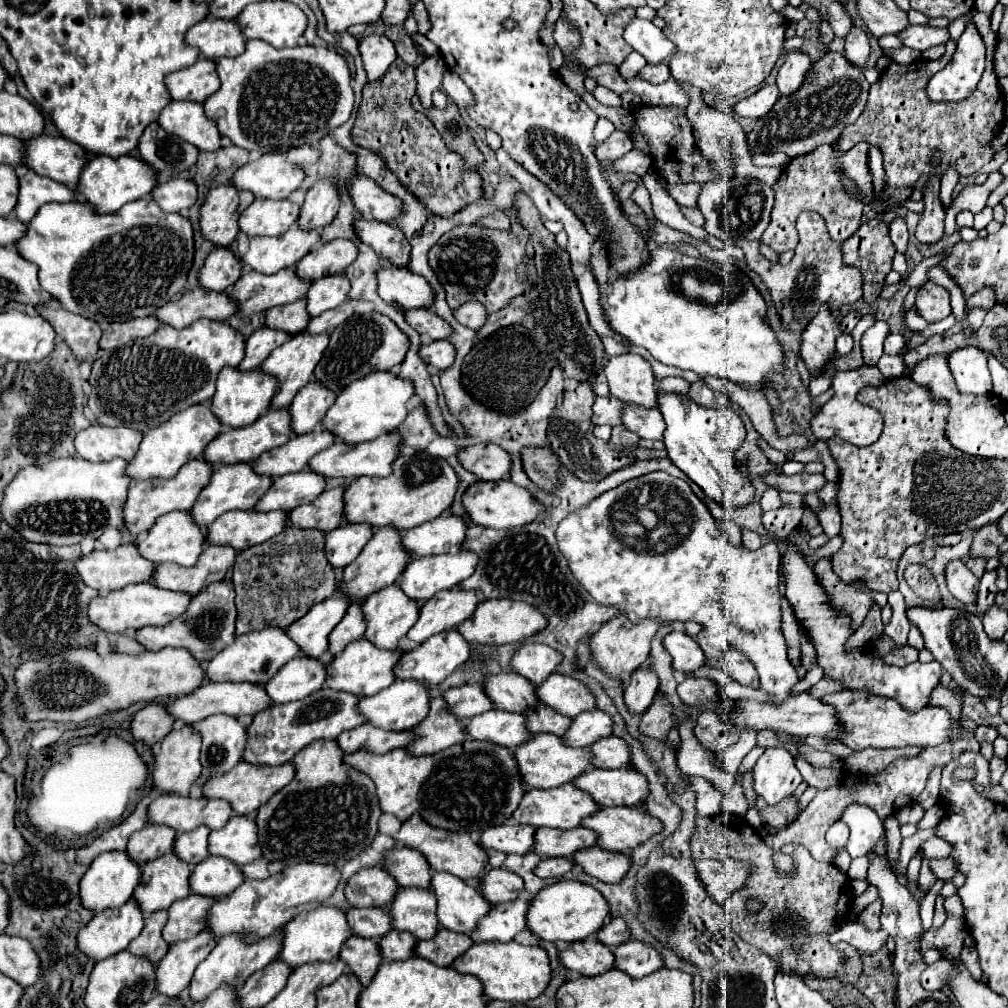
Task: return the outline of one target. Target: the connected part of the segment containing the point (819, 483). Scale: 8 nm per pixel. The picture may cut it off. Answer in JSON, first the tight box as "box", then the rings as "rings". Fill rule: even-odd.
{"box":[764,472,828,496],"rings":[[[768,472],[764,476],[764,482],[768,482],[772,488],[778,488],[778,490],[788,490],[788,492],[798,492],[802,496],[806,494],[816,494],[820,492],[828,480],[824,474],[796,474],[796,476],[784,476],[784,474],[774,474],[774,472]]]}

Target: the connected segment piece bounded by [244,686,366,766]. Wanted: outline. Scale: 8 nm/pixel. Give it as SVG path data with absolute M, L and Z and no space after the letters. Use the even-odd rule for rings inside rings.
M324 686L302 700L274 704L272 708L268 708L268 712L260 712L260 716L256 716L254 722L248 726L248 744L244 750L244 760L250 764L284 764L290 762L296 752L300 752L314 740L336 738L344 730L362 726L366 720L364 716L360 716L356 702L360 702L358 696L352 696L350 692L336 692Z

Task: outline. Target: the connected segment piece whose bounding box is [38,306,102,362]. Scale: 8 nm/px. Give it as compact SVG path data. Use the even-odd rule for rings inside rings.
M50 306L50 308L38 308L40 316L44 316L46 320L52 320L52 326L56 328L56 334L70 346L72 354L76 356L76 360L86 360L88 356L94 356L100 352L100 338L102 338L102 330L96 322L72 314L68 310L62 310L58 306Z

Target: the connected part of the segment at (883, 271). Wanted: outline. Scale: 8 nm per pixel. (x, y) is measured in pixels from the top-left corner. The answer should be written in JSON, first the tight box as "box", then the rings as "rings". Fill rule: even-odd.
{"box":[842,214,896,302],"rings":[[[876,214],[872,220],[864,222],[856,234],[852,234],[844,244],[842,244],[842,252],[844,252],[844,262],[852,264],[856,268],[862,270],[864,276],[864,300],[866,302],[874,302],[880,294],[880,290],[884,288],[884,278],[886,274],[892,270],[892,258],[896,254],[896,248],[888,236],[888,222]]]}

